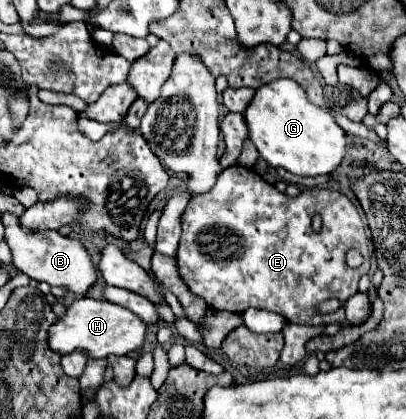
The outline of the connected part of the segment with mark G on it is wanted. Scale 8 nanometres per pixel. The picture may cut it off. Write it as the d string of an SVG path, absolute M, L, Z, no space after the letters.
M281 78L257 90L245 112L249 138L255 144L259 158L271 168L285 168L297 176L331 174L345 156L345 132L335 122L331 112L311 104L305 90L297 82Z

